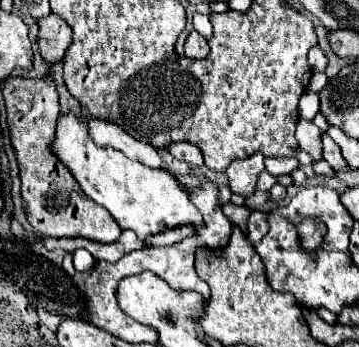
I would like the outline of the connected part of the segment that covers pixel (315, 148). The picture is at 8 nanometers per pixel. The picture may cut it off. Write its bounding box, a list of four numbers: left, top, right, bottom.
[296,120,322,160]

